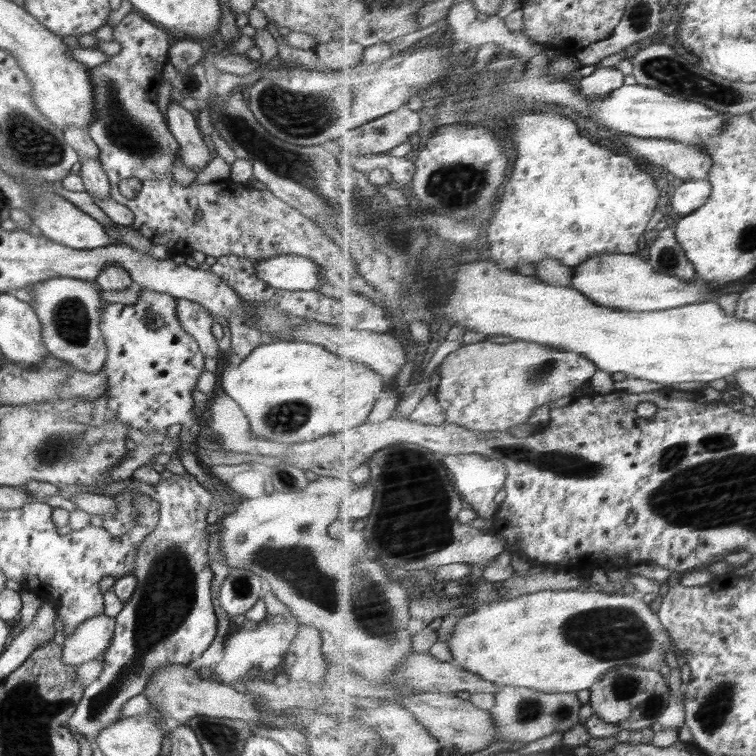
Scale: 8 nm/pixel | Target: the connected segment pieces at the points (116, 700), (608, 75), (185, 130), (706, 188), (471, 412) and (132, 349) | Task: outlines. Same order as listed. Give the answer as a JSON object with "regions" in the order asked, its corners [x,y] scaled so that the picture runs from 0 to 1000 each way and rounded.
{"regions":[[[[249,624],[245,630],[228,627],[226,632],[214,634],[206,643],[188,639],[180,634],[175,636],[175,648],[163,653],[148,656],[155,664],[152,675],[144,680],[135,680],[136,698],[148,709],[160,710],[173,702],[177,687],[176,657],[177,653],[196,655],[210,667],[210,689],[205,700],[193,712],[187,714],[176,761],[181,765],[181,774],[172,794],[168,794],[163,806],[152,820],[152,832],[147,851],[139,860],[135,889],[111,911],[108,923],[99,940],[89,955],[89,960],[98,976],[111,974],[124,981],[130,970],[161,948],[161,934],[192,915],[193,906],[201,893],[216,881],[224,878],[250,880],[255,873],[263,872],[267,864],[278,854],[288,820],[279,795],[280,753],[275,741],[275,722],[272,681],[283,657],[259,632]]],[[[815,87],[791,89],[769,106],[769,123],[779,132],[802,132],[813,119],[825,114],[828,98]]],[[[226,132],[218,153],[225,177],[238,192],[243,217],[265,228],[283,209],[284,202],[263,172],[259,151]]],[[[937,238],[906,239],[886,263],[892,282],[906,287],[929,275],[943,258],[944,245]]],[[[642,450],[614,458],[595,468],[582,488],[585,501],[578,524],[585,541],[593,548],[591,560],[638,571],[675,571],[677,566],[698,560],[712,540],[726,536],[733,541],[738,529],[754,522],[761,524],[763,516],[783,504],[794,489],[791,481],[774,470],[693,450],[675,455],[653,455]]],[[[180,380],[184,386],[184,396],[180,402],[159,402],[159,401],[139,401],[132,414],[132,437],[135,438],[135,447],[140,452],[140,480],[138,480],[138,495],[140,495],[140,524],[143,524],[143,537],[153,546],[153,550],[169,563],[188,569],[192,574],[198,577],[204,571],[217,573],[222,563],[245,560],[251,556],[255,549],[258,533],[254,526],[254,517],[261,516],[262,500],[271,488],[271,472],[263,463],[263,456],[258,452],[257,447],[238,431],[238,425],[234,419],[234,399],[230,392],[214,389],[213,386],[204,386],[202,384],[193,384]]]]}

